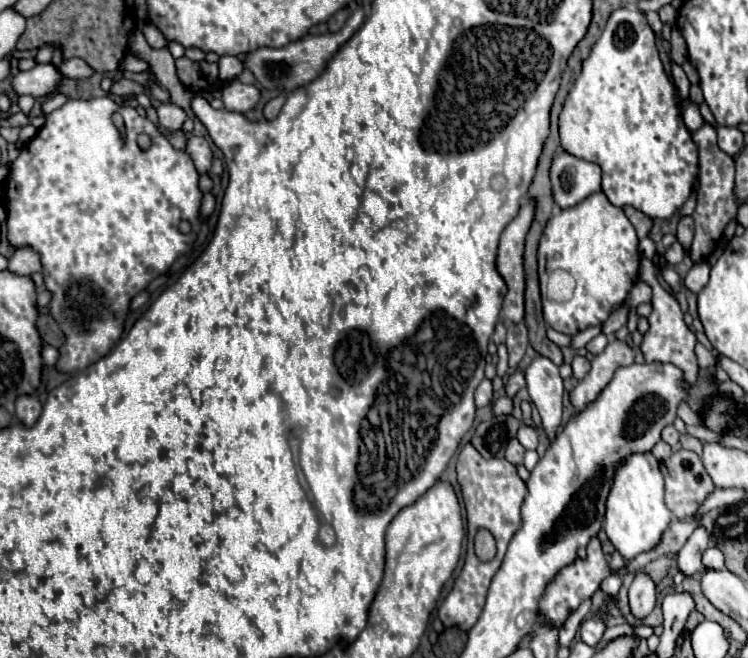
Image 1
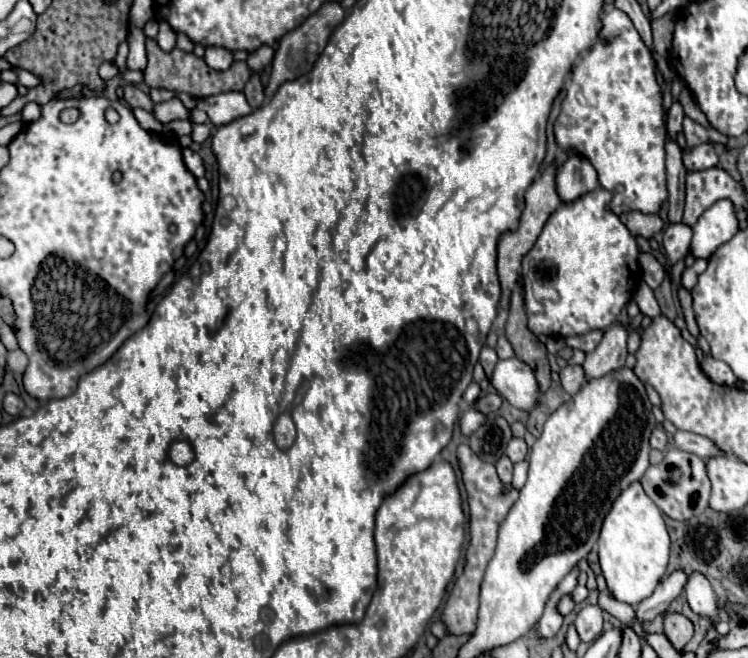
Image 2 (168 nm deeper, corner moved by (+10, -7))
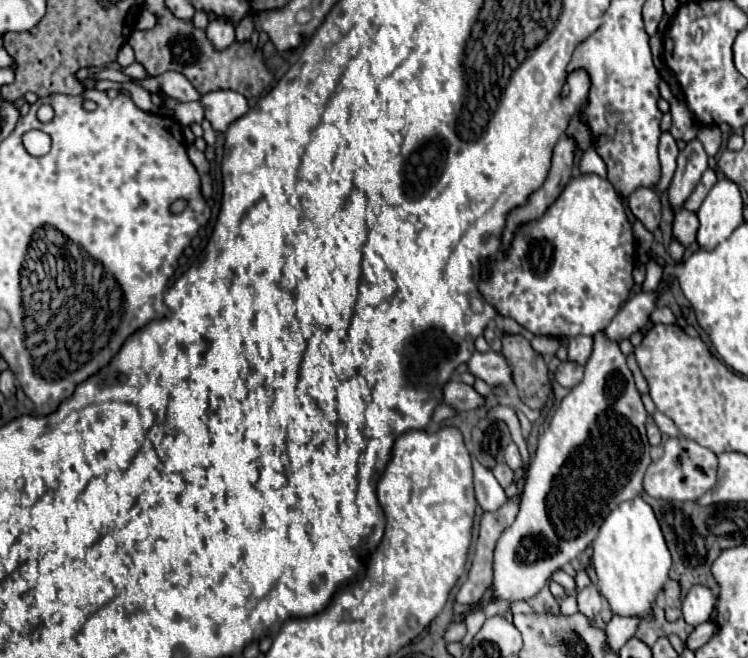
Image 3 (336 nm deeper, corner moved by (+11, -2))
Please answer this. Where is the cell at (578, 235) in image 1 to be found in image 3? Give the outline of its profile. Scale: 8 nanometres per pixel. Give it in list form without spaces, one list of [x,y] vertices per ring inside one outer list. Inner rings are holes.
[[[596,174],[574,176],[540,220],[528,222],[516,232],[508,256],[498,264],[494,262],[492,278],[482,278],[478,286],[480,294],[508,318],[512,318],[512,260],[516,260],[516,322],[522,328],[554,338],[572,338],[578,334],[594,336],[604,330],[634,286],[634,236],[614,186]]]

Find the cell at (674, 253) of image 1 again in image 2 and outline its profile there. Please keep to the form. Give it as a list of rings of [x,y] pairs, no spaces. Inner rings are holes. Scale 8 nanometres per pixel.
[[[671,223],[663,233],[663,247],[669,263],[677,263],[681,257],[687,255],[691,245],[691,227],[685,223]]]

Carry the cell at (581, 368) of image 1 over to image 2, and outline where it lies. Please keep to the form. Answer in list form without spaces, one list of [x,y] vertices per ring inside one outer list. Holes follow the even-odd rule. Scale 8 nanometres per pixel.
[[[567,365],[565,369],[559,371],[559,377],[561,377],[561,387],[569,395],[575,395],[585,383],[585,371],[581,365]]]

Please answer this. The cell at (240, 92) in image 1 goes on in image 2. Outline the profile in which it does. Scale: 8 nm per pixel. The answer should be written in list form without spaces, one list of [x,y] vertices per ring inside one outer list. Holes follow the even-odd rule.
[[[229,91],[229,93],[221,93],[221,95],[197,99],[197,107],[207,113],[209,121],[215,127],[227,125],[233,119],[245,117],[245,115],[249,115],[253,111],[249,107],[245,95],[243,93],[237,93],[237,91]]]

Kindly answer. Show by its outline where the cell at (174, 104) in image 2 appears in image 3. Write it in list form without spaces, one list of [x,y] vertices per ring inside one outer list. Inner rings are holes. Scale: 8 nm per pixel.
[[[164,72],[162,76],[149,77],[144,80],[135,79],[134,82],[145,89],[162,89],[170,98],[178,102],[192,102],[200,98],[194,86],[178,72]]]

